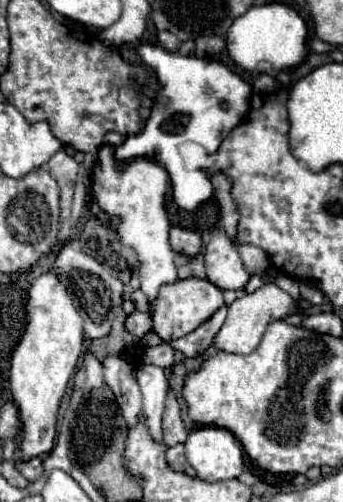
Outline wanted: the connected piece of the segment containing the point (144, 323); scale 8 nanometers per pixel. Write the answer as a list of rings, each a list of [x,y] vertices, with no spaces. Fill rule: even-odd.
[[[135,311],[133,315],[129,315],[127,321],[125,321],[125,329],[127,329],[131,335],[139,337],[139,339],[143,339],[143,335],[151,331],[151,327],[153,327],[151,317],[149,317],[147,313],[139,313],[139,311]]]

